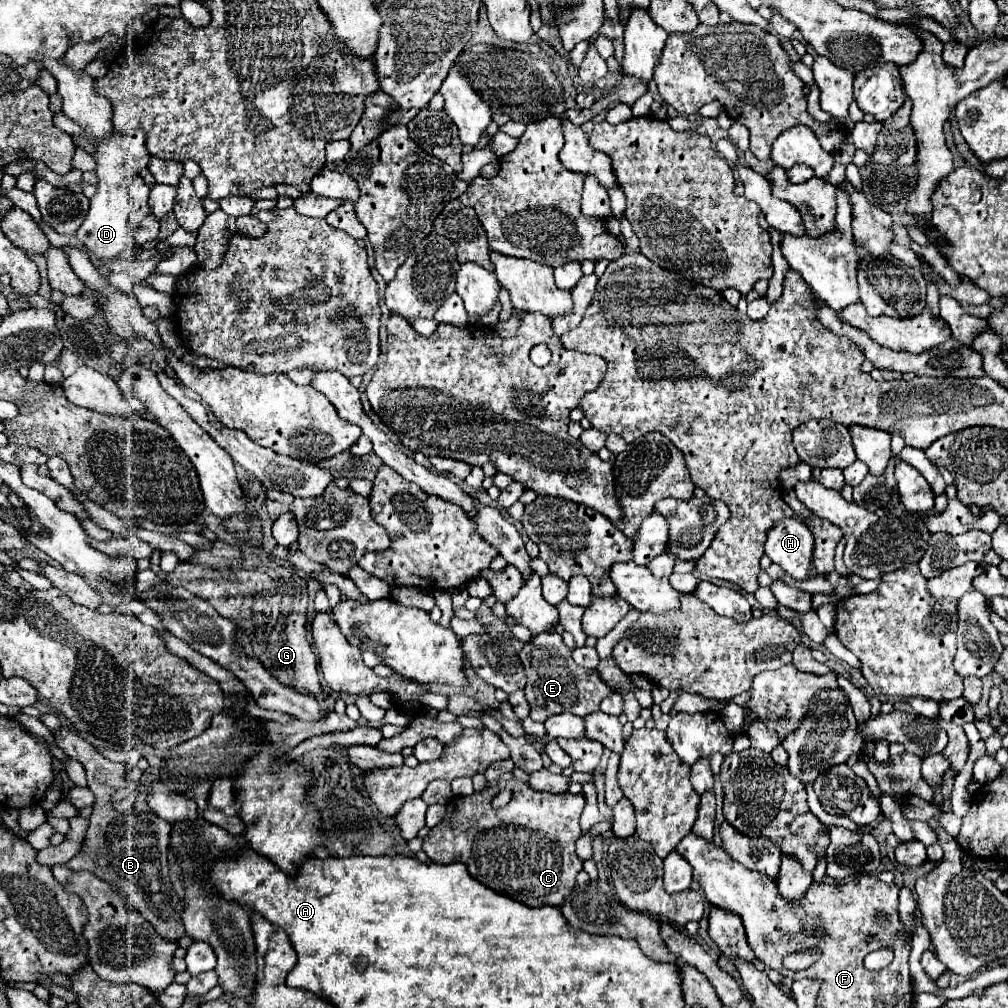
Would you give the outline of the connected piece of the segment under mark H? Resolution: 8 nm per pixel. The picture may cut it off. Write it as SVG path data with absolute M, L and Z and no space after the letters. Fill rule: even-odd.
M777 521L767 535L765 555L793 579L805 581L813 559L813 535L803 521Z

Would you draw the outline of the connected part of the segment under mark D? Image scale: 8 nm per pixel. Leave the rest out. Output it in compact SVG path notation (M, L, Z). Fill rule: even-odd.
M141 129L131 131L131 135L121 135L119 131L115 131L111 139L99 141L97 153L93 157L97 161L95 175L99 179L99 185L97 185L95 197L91 199L87 217L77 231L77 237L83 241L89 253L95 255L99 261L117 259L133 245L131 229L127 223L127 217L131 213L131 205L127 197L129 197L129 179L137 175L149 163L149 151L145 147L145 133Z

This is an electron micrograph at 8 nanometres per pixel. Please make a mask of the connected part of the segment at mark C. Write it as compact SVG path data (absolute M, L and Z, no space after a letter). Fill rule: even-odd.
M517 779L507 781L507 787L513 791L513 799L501 809L491 807L491 799L497 793L497 787L489 787L483 793L473 793L467 797L453 797L447 803L445 819L439 825L435 825L429 831L429 835L423 839L423 851L433 863L443 863L443 865L455 861L465 863L473 879L527 907L543 907L543 905L561 907L567 895L571 895L575 887L575 875L583 869L583 863L575 855L575 841L581 835L579 817L585 807L585 797L571 793L565 795L541 793Z

